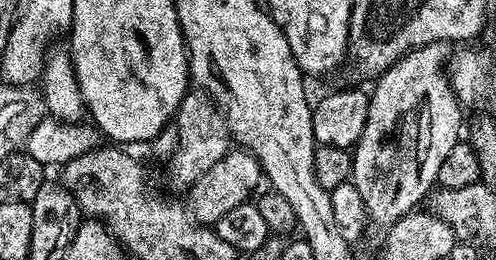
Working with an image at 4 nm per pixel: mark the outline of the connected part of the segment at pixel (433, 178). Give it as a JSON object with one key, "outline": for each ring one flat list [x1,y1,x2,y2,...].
{"outline":[[441,42,415,48,378,76,376,83,379,84,375,91,370,92,371,104,369,117,365,121,365,133,353,148,350,182,355,184,357,193,361,193,372,220,394,221,416,210,436,186,441,161,445,161,449,149,460,142,459,126,463,123,463,111,459,108,461,99,453,90,453,83,451,87,450,81,443,76,447,47,446,42]]}

